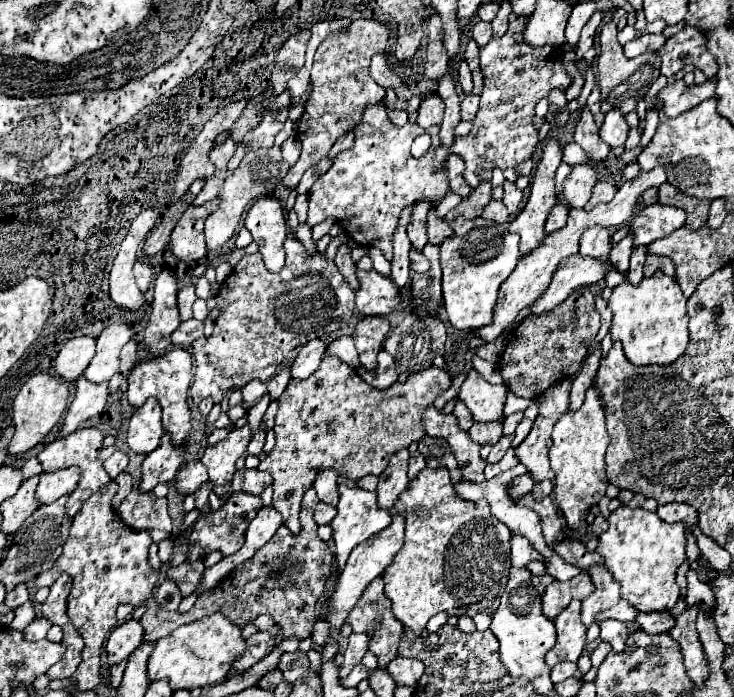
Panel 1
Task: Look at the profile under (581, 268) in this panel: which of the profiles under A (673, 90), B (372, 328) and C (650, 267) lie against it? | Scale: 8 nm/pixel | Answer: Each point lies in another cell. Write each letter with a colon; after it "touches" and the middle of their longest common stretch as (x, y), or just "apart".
A: apart
B: apart
C: apart

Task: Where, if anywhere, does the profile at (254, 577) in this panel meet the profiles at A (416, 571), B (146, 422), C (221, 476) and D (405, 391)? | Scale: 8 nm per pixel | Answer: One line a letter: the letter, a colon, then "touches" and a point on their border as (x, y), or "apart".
A: apart
B: apart
C: apart
D: touches (300, 524)

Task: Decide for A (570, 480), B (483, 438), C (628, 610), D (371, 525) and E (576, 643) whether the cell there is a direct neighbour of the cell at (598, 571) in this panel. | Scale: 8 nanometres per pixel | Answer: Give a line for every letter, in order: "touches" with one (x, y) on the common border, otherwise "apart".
A: apart
B: apart
C: touches (606, 609)
D: apart
E: touches (580, 615)

